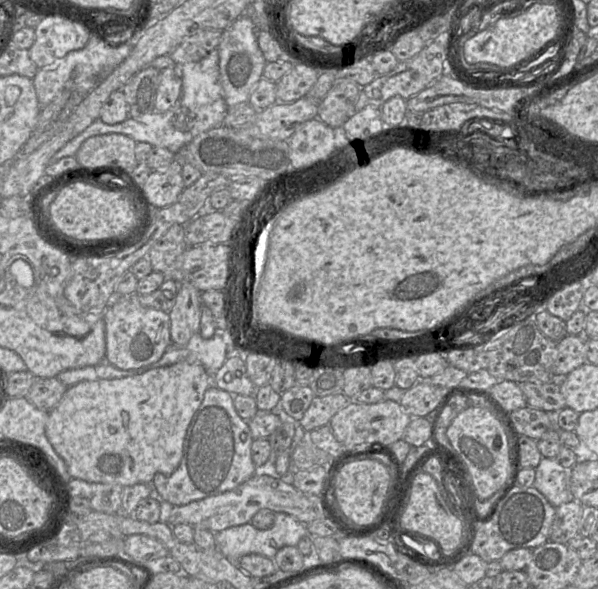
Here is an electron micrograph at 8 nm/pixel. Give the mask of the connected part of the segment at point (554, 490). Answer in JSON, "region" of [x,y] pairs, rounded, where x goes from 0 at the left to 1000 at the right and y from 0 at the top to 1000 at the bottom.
{"region":[[[905,778],[895,795],[891,825],[926,861],[957,849],[952,834],[952,800],[943,796],[928,778]]]}

